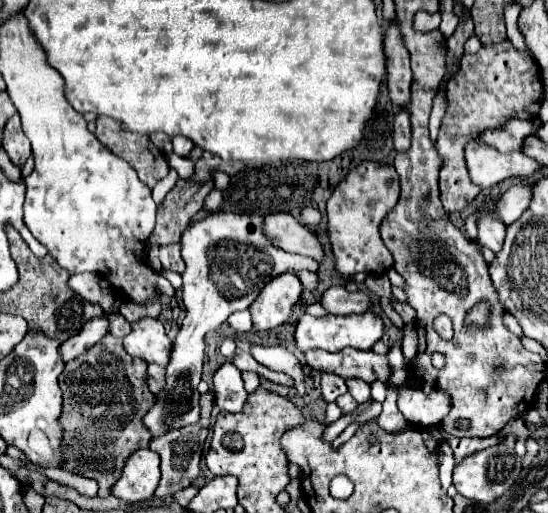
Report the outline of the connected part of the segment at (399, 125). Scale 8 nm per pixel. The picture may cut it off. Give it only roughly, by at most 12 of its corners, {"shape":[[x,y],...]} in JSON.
{"shape":[[399,109],[393,122],[393,145],[405,151],[411,143],[407,109]]}

